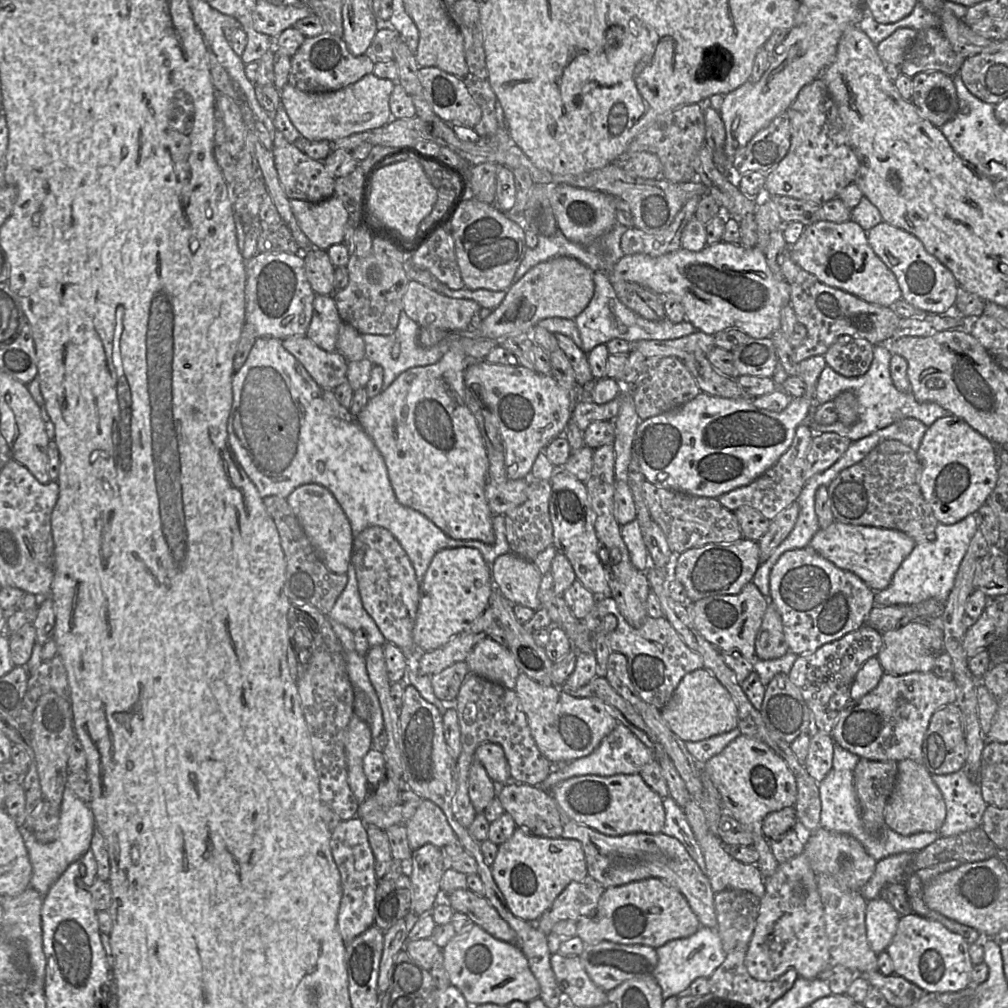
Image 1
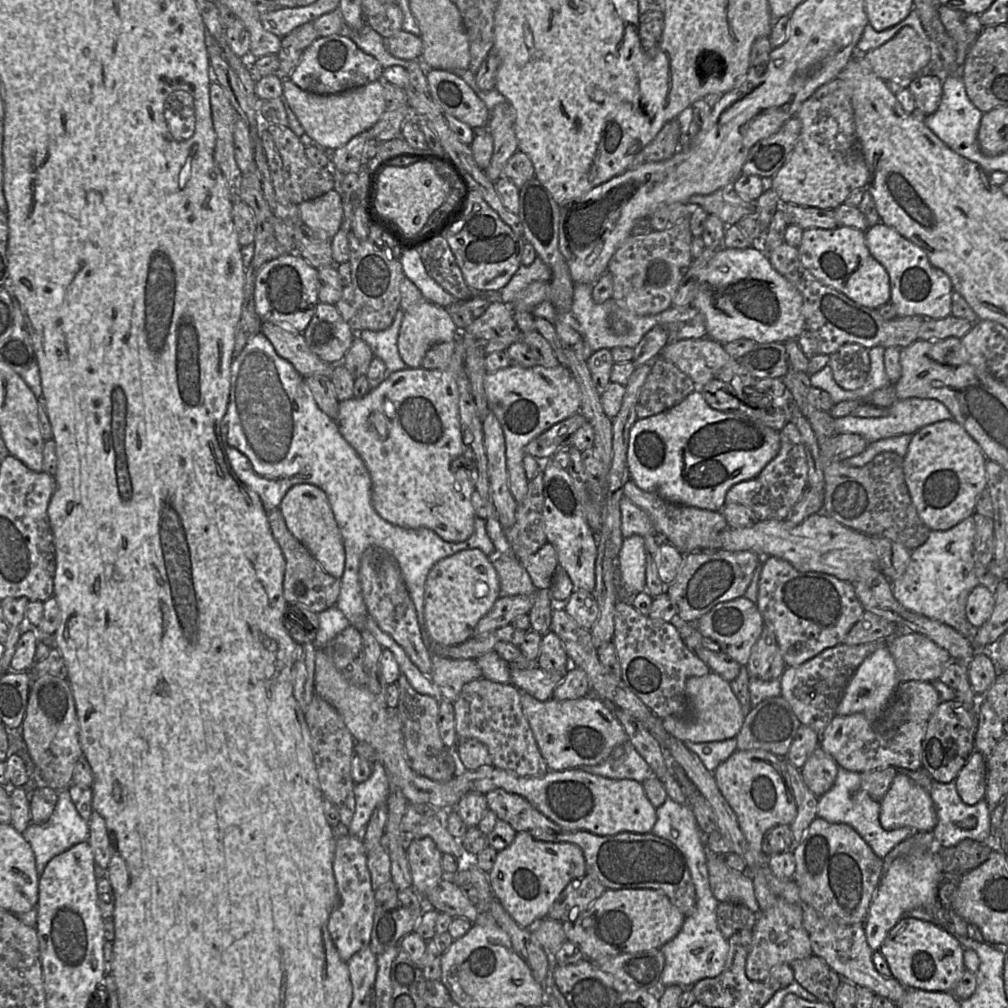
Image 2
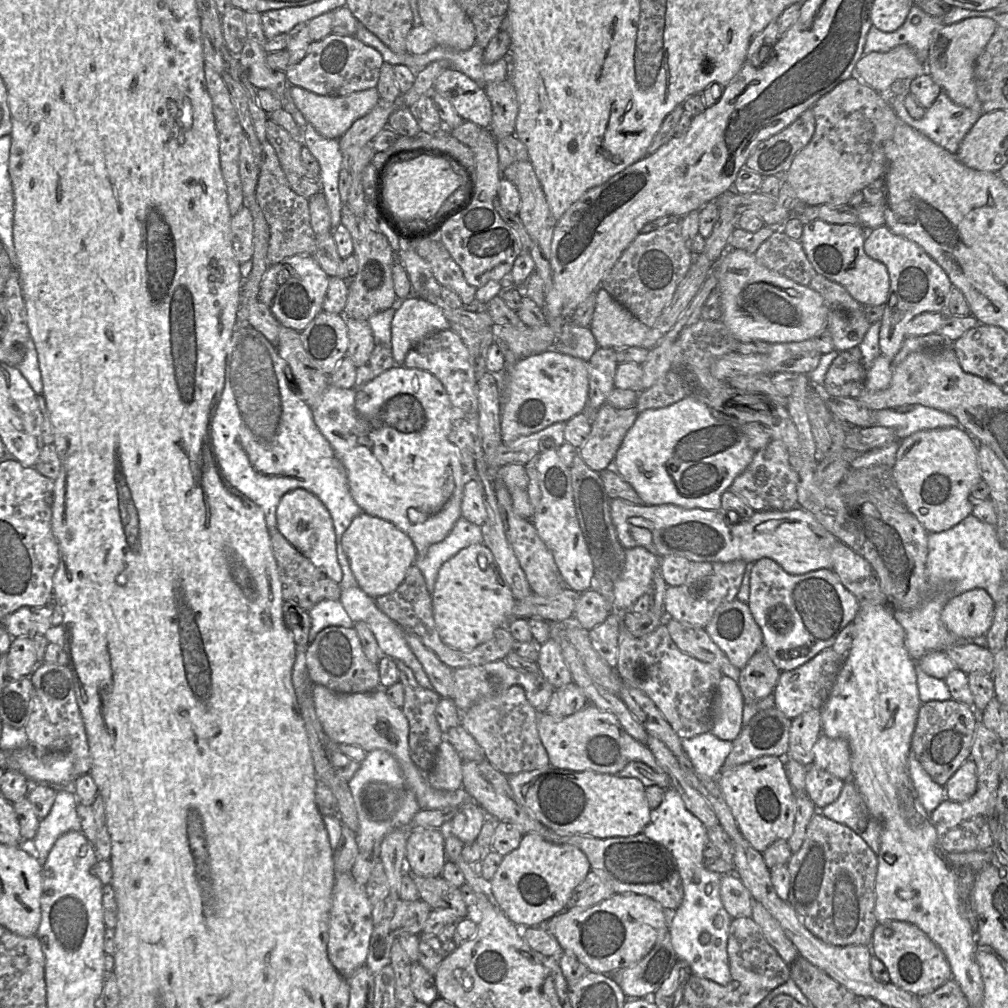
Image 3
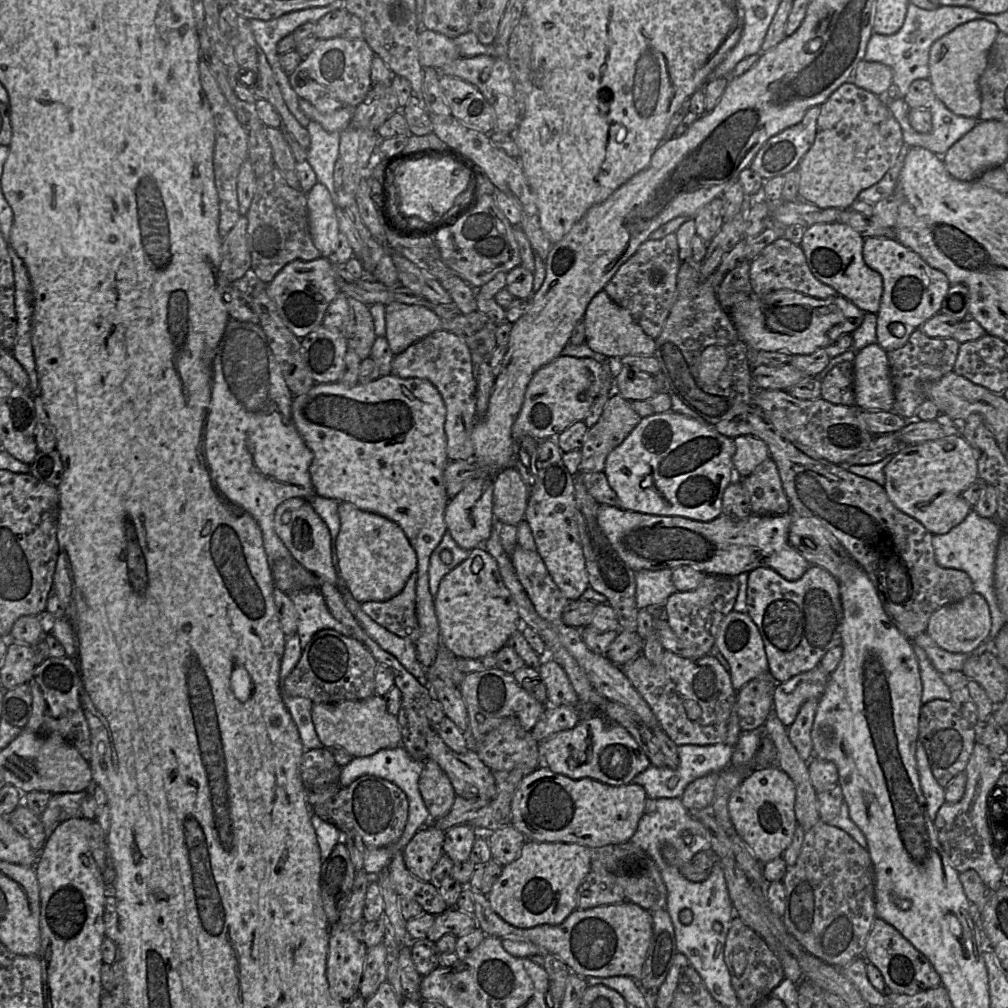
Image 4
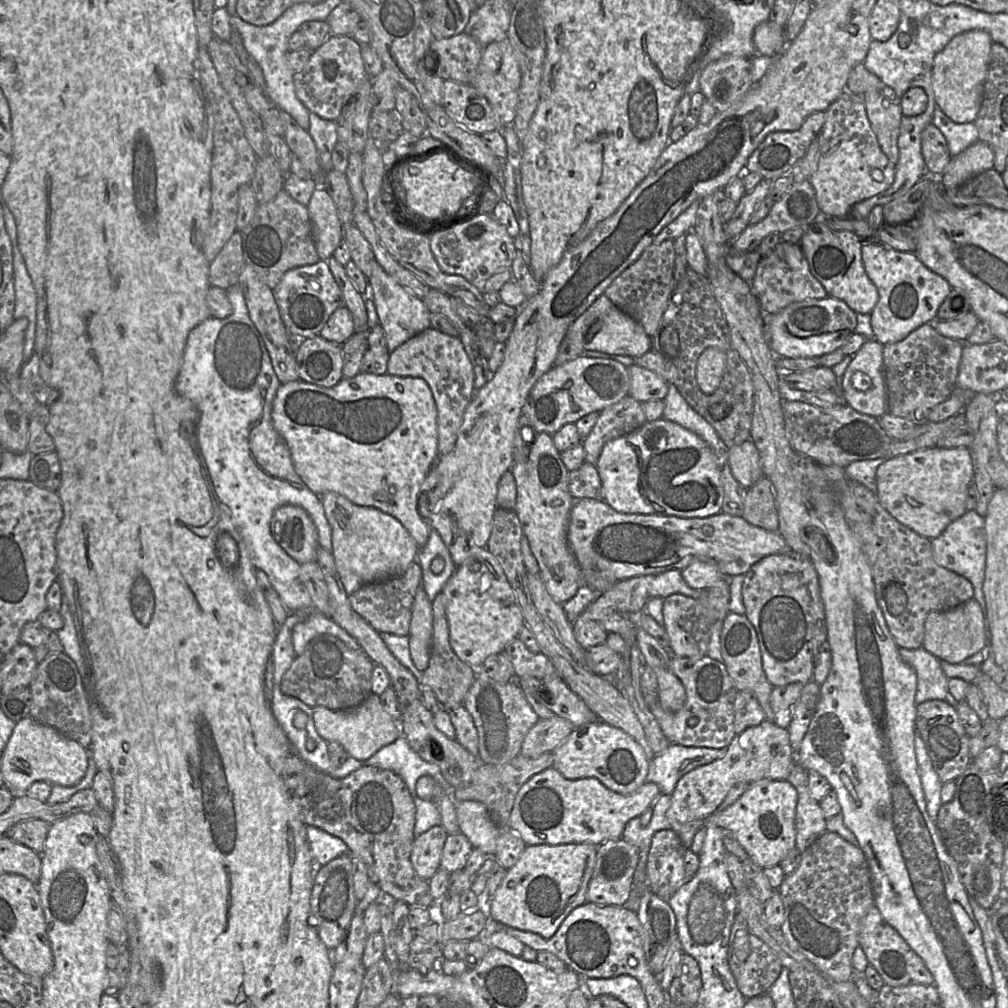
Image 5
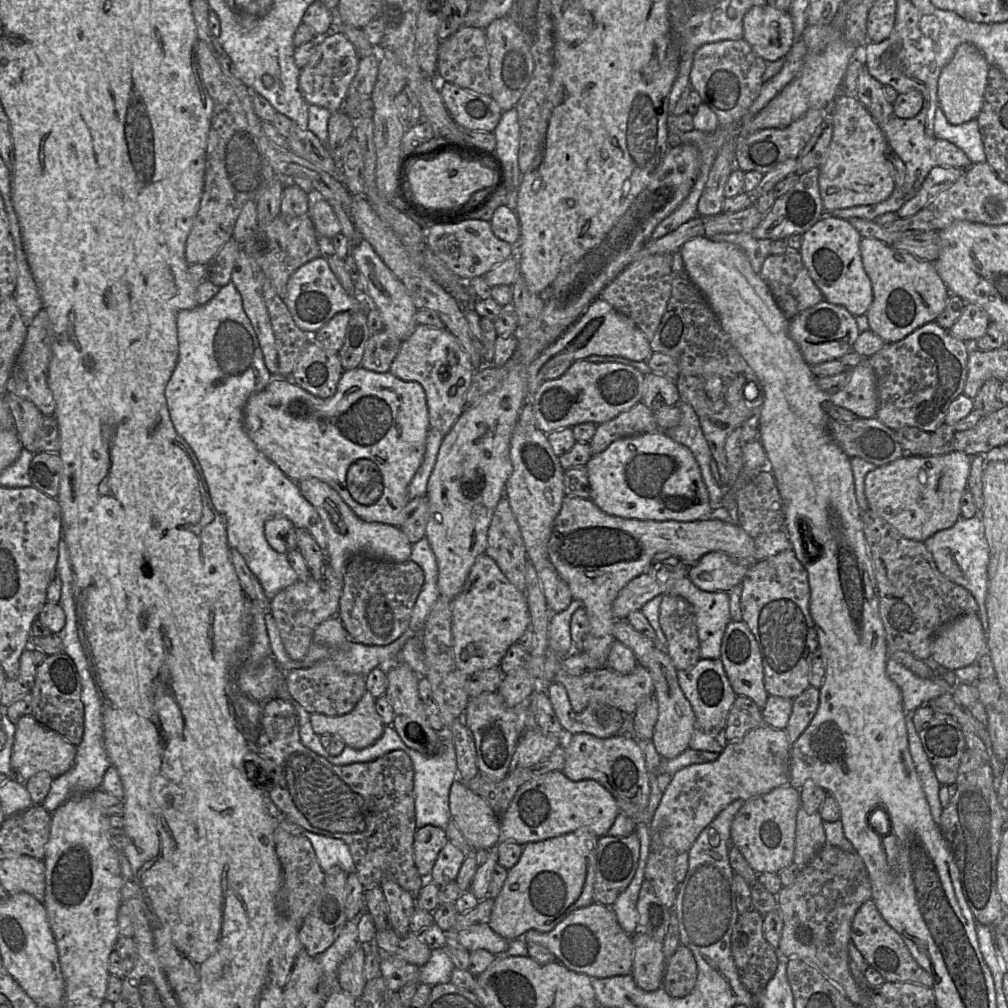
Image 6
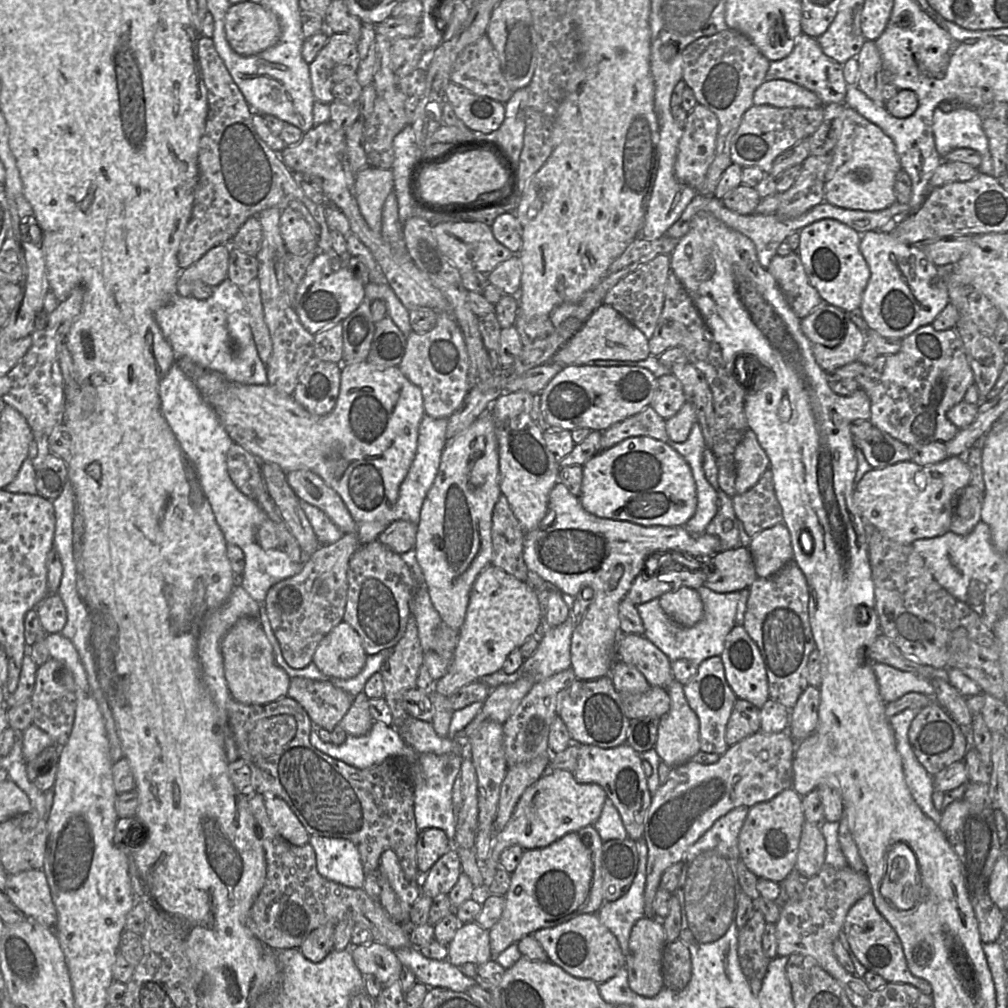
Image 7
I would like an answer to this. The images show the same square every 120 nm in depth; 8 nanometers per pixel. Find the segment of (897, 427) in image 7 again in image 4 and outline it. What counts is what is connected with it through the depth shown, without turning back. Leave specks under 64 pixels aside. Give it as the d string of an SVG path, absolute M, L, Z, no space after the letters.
M917 328L902 347L887 352L894 392L892 411L904 419L917 420L915 409L927 399L923 392L923 384L938 380L953 370L959 345L960 343L952 337L931 338Z

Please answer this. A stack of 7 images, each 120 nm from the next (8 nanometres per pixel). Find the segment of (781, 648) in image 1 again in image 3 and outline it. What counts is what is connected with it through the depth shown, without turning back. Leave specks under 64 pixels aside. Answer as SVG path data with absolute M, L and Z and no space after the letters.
M766 646L760 647L740 671L738 686L744 704L753 704L772 694L780 673Z

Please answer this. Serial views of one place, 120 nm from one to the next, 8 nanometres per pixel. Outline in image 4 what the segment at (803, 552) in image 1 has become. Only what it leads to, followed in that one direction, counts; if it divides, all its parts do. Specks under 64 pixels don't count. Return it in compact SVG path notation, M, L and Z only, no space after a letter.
M811 565L803 576L788 581L769 567L757 567L749 572L747 582L747 614L756 624L761 635L768 671L779 682L809 671L819 665L821 658L831 648L841 645L843 610L839 583L826 569Z

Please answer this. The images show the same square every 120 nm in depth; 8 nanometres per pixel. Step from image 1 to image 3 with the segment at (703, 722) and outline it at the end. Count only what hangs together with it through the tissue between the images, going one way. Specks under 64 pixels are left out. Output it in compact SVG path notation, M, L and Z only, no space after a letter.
M722 675L711 705L712 726L709 733L733 742L742 729L743 706L738 683Z

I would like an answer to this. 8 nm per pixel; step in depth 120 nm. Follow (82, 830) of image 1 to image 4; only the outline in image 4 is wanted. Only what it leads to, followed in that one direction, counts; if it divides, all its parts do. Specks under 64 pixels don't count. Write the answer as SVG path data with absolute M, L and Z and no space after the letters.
M93 784L80 792L54 793L48 802L46 810L40 816L47 838L62 822L80 816L80 804L87 794L92 794Z

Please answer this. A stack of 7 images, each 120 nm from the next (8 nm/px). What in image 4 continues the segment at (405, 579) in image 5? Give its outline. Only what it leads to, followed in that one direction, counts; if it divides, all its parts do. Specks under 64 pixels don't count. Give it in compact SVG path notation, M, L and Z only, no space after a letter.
M417 572L411 573L404 588L386 601L367 601L361 609L393 634L415 643L420 635L416 617Z

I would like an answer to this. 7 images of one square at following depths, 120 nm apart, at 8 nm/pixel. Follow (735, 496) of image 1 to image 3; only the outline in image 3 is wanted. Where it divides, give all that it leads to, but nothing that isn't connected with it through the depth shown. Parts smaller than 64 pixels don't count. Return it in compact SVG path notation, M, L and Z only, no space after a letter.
M771 440L762 450L755 453L747 468L736 477L729 491L742 498L754 512L789 511L797 505L798 476L789 463L785 445Z

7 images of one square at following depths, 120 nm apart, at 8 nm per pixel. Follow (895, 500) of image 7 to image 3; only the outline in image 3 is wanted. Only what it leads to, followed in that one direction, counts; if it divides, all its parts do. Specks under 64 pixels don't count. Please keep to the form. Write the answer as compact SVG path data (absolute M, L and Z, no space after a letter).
M960 426L919 430L900 441L893 478L908 511L928 533L948 530L971 514L970 492L981 480L977 453L978 444Z

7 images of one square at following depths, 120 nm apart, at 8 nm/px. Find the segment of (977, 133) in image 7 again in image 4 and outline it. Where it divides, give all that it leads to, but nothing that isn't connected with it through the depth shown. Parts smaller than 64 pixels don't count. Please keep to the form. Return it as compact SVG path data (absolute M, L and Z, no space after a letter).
M937 98L929 109L932 116L932 130L929 133L919 133L910 125L908 119L910 107L903 99L886 100L885 104L900 124L906 146L923 147L938 156L943 156L978 122L978 117L956 115Z

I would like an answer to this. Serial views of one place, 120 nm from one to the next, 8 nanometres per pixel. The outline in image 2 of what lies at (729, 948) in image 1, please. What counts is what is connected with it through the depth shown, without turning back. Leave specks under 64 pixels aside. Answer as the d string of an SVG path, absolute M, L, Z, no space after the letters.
M719 902L717 922L722 935L728 940L742 929L753 929L758 913L739 903Z

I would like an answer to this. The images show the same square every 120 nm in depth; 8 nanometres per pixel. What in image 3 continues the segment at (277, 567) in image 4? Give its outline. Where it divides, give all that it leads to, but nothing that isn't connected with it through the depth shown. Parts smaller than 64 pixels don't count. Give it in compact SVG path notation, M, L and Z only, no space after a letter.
M278 529L271 530L270 537L272 537L272 551L279 571L284 601L293 601L302 609L309 611L323 600L340 599L341 588L339 583L334 582L324 572L315 567L308 558L285 539Z

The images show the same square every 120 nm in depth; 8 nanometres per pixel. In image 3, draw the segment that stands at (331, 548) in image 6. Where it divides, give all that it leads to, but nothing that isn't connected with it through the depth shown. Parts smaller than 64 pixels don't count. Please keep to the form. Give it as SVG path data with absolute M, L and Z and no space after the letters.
M366 512L355 517L341 538L352 573L358 587L373 599L392 593L404 581L407 570L414 564L416 548L412 540L391 522L371 516Z

